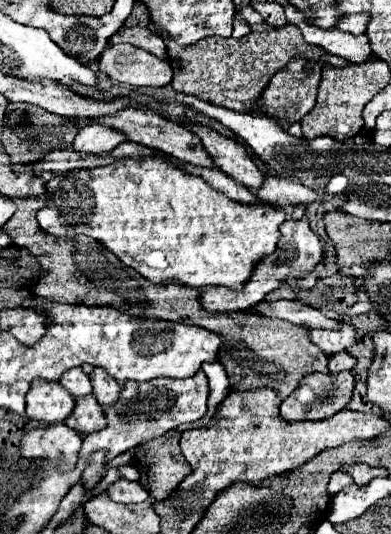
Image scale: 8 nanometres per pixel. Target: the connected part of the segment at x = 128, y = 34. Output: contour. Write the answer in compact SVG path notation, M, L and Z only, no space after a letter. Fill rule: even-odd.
M133 26L133 28L121 28L121 32L115 32L109 38L109 44L121 44L121 42L129 42L133 46L139 46L159 58L167 58L165 52L165 44L163 40L149 28L141 28L141 26Z

